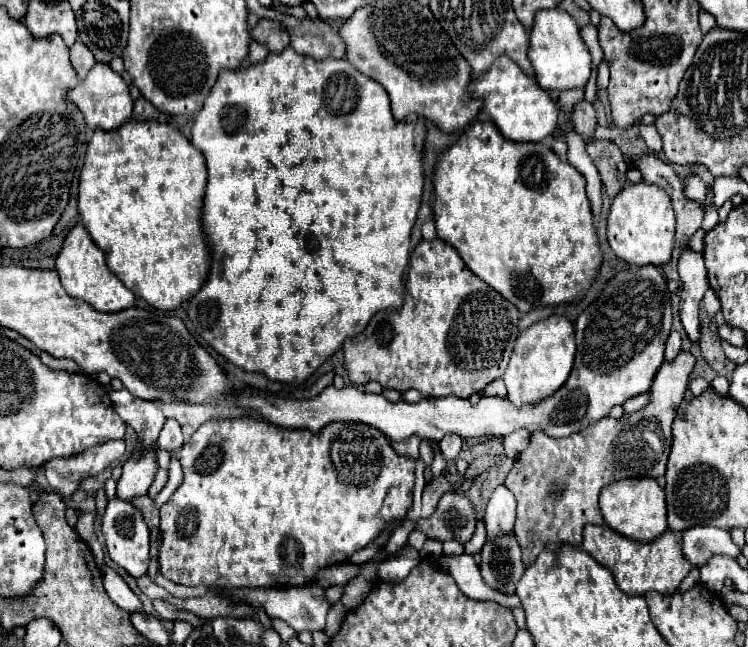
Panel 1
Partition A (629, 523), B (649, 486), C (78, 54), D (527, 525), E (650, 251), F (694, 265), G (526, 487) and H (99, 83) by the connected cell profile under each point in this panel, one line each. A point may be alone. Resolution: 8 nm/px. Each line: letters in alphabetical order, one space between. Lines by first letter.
A B
C
D G
E
F
H

